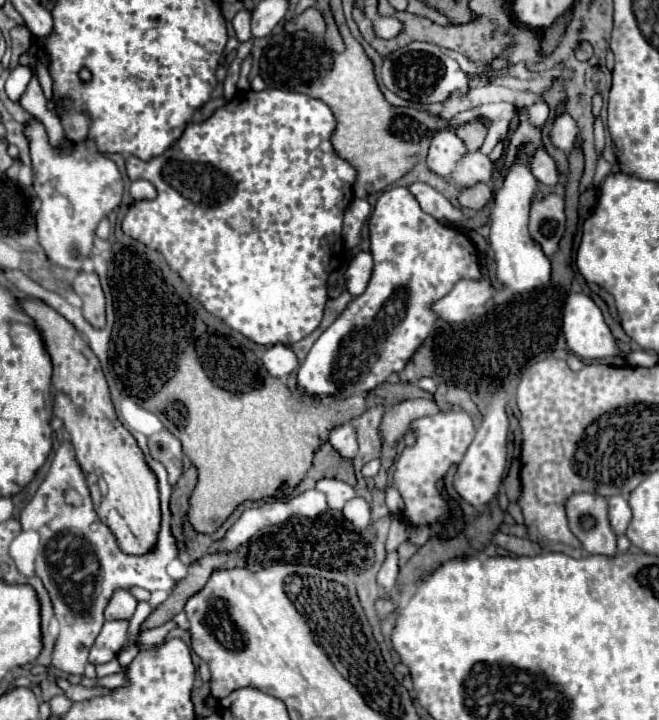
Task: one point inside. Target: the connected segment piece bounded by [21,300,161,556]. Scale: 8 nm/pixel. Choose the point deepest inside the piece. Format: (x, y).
(124, 489)

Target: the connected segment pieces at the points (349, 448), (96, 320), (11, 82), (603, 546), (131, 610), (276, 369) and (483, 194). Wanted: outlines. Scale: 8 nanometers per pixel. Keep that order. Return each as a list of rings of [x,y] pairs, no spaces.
[[[341,424],[333,428],[329,434],[329,442],[345,458],[353,458],[357,454],[357,440],[355,440],[355,430],[351,424]]]
[[[79,272],[73,280],[73,290],[83,300],[83,316],[93,324],[93,328],[105,326],[105,296],[99,284],[99,276],[95,272]]]
[[[17,64],[17,66],[11,70],[11,74],[9,74],[9,78],[7,78],[7,84],[5,84],[5,92],[7,92],[7,96],[9,96],[13,102],[19,102],[23,92],[25,92],[25,88],[27,88],[27,84],[29,84],[29,80],[31,80],[31,76],[33,76],[31,66]]]
[[[577,492],[577,494],[567,498],[565,510],[567,510],[567,520],[569,520],[571,532],[581,540],[583,548],[589,554],[607,554],[607,556],[613,556],[617,552],[617,544],[615,544],[617,536],[613,534],[613,530],[609,526],[609,518],[607,518],[607,498],[603,498],[599,494]]]
[[[117,590],[105,608],[105,620],[131,620],[135,614],[137,600],[127,590]]]
[[[275,344],[275,346],[267,348],[261,360],[263,360],[265,368],[269,370],[269,374],[275,378],[283,378],[299,366],[299,360],[293,354],[293,350],[283,346],[283,344]]]
[[[475,184],[473,188],[465,188],[459,192],[459,202],[463,208],[481,210],[491,198],[491,188],[487,184]]]

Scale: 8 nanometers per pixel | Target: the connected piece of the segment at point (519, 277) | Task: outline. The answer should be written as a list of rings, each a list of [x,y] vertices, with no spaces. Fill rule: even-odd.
[[[515,164],[505,176],[503,186],[495,196],[495,208],[491,210],[489,246],[493,248],[495,262],[497,262],[495,278],[515,294],[531,292],[539,286],[545,286],[551,280],[551,262],[541,252],[541,246],[529,236],[527,230],[529,204],[531,204],[531,196],[535,194],[535,188],[537,188],[537,180],[527,168],[527,164]]]

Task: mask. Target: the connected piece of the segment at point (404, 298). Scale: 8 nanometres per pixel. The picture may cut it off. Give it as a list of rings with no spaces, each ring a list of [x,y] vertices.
[[[393,188],[381,194],[369,218],[369,242],[375,264],[369,286],[365,294],[353,298],[345,312],[319,336],[305,362],[299,366],[297,382],[299,390],[305,394],[329,394],[335,398],[349,398],[353,394],[361,394],[375,388],[377,384],[385,382],[389,374],[401,372],[413,352],[436,333],[435,323],[438,318],[431,306],[448,294],[455,282],[463,278],[481,278],[479,256],[473,242],[455,228],[449,228],[433,216],[425,214],[407,188]]]

